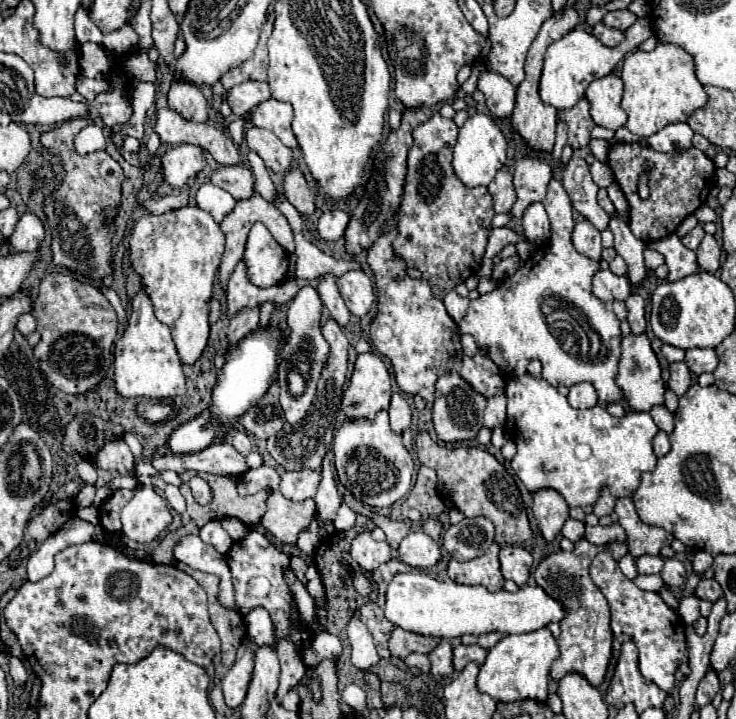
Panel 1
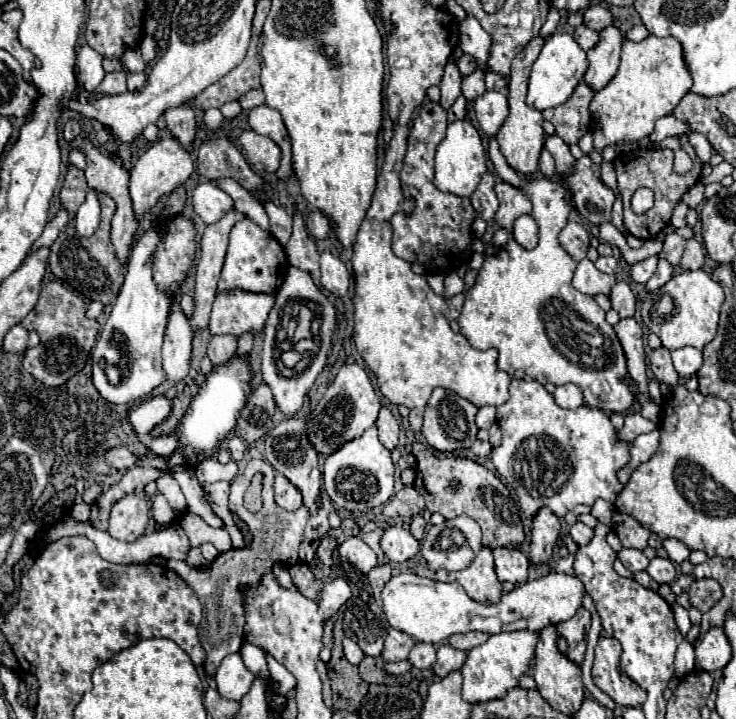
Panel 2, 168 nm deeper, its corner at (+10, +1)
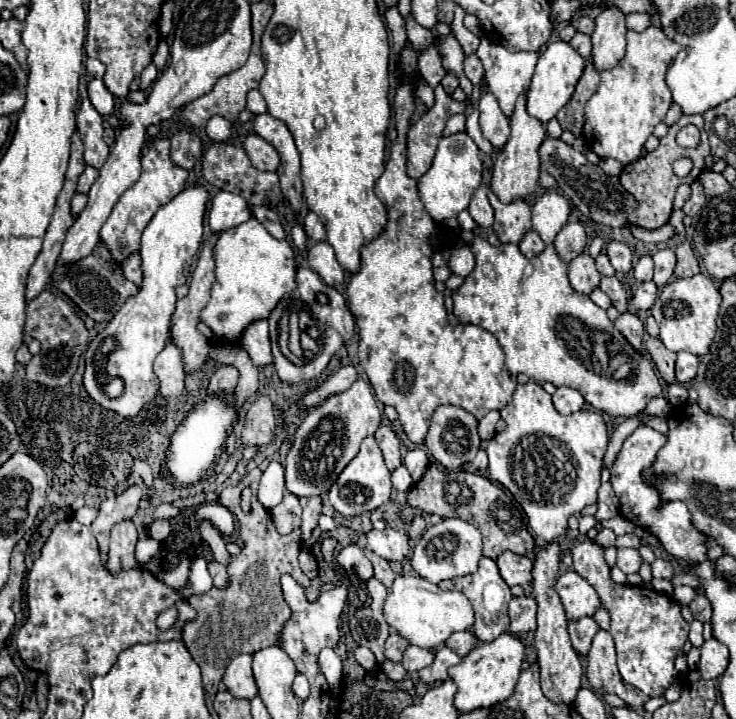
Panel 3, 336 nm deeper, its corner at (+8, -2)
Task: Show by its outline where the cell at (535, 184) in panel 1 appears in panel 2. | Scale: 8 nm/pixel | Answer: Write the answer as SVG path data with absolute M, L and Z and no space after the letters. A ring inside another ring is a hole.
M496 182L494 192L500 200L500 208L498 208L494 220L498 222L498 226L512 232L514 220L522 214L532 212L532 202L518 188L512 188L510 184L504 184L504 182Z

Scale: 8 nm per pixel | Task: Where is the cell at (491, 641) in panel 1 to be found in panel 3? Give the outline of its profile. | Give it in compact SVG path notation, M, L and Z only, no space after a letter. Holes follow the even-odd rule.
M462 631L462 633L454 633L448 637L446 641L446 647L450 647L452 651L456 651L460 657L468 655L474 647L478 645L478 639L472 631Z

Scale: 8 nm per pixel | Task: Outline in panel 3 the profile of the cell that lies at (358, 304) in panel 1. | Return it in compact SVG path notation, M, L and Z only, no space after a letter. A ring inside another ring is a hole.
M326 241L316 243L316 245L308 251L308 263L310 263L310 267L312 267L330 287L342 285L344 279L346 279L344 267L338 263L338 259L336 259L336 255L334 255L334 249L332 249L330 243L326 243Z

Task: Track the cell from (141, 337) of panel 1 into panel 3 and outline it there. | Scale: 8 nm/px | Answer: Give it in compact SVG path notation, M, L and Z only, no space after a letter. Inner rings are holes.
M188 187L184 189L182 193L178 193L172 201L168 201L166 205L162 205L156 215L152 217L152 221L148 223L148 227L144 229L142 233L142 241L140 241L140 255L142 255L142 285L138 289L136 295L128 297L126 303L120 307L120 311L112 317L112 321L106 325L106 329L102 333L98 333L98 337L94 341L90 341L88 345L88 351L86 351L86 371L84 371L84 387L88 391L88 395L98 401L102 407L110 409L110 411L116 411L118 415L122 417L134 417L136 413L140 413L140 409L148 403L154 401L156 393L158 393L158 377L154 375L152 371L152 365L154 365L154 359L156 355L164 349L164 345L168 343L170 339L170 319L172 319L172 313L174 313L174 307L176 307L176 287L178 285L184 285L186 283L186 277L190 273L190 267L192 267L192 261L194 261L194 255L198 253L200 245L202 245L202 221L204 221L204 211L206 211L206 203L208 203L208 191L204 187ZM106 337L114 337L118 341L118 349L112 351L104 363L102 369L94 367L92 363L92 357L94 353L100 349L102 341ZM110 375L110 377L120 377L124 381L124 393L116 399L108 397L102 389L102 379Z

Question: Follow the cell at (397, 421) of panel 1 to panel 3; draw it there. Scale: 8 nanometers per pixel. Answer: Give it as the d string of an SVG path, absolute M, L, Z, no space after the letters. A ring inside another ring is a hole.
M380 425L378 431L374 433L382 453L384 453L384 461L388 465L390 471L394 471L398 465L400 465L400 441L396 439L392 427L388 425Z

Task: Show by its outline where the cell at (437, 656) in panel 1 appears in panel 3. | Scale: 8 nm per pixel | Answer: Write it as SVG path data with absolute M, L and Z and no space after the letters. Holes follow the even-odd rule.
M410 645L404 653L402 665L406 667L406 671L420 671L424 667L428 667L434 661L434 653L430 649L422 649L416 645Z

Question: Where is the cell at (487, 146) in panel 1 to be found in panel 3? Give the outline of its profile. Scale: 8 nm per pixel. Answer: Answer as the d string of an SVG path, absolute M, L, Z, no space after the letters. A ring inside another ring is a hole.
M466 131L454 133L450 137L442 137L436 149L434 163L430 171L418 181L418 193L426 207L426 211L432 215L432 219L438 225L458 229L458 213L464 211L470 203L470 197L474 189L482 183L482 161L480 161L480 149L470 139Z

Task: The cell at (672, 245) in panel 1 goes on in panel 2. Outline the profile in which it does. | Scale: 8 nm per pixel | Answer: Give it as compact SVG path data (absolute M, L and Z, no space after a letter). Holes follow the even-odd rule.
M660 258L658 270L656 270L654 276L646 282L646 290L648 290L648 292L656 292L658 288L662 288L662 286L672 278L672 274L674 274L674 266L668 264L664 258Z

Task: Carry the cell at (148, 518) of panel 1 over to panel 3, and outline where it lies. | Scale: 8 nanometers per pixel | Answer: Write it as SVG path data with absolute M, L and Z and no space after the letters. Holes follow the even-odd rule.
M124 519L122 523L116 523L110 533L110 553L108 553L108 571L118 573L124 569L138 567L134 559L134 547L138 541L138 531L132 519Z

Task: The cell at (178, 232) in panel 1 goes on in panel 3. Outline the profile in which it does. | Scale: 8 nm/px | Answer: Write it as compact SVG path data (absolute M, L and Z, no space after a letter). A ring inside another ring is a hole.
M168 343L154 361L154 373L160 379L160 395L166 399L178 397L184 391L184 367L182 367L182 351L178 351L176 343Z

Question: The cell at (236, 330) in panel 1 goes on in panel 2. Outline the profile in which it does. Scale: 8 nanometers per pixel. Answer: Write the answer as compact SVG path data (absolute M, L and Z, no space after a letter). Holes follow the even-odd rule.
M212 336L208 344L208 358L212 366L220 366L228 362L236 354L236 336Z

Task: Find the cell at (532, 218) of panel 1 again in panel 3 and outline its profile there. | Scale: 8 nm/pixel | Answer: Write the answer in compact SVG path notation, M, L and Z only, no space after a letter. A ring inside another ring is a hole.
M528 231L524 237L522 237L522 241L520 241L520 251L530 259L532 255L536 255L536 253L540 253L544 249L544 243L542 243L542 239L540 239L540 235L536 233L536 231Z

